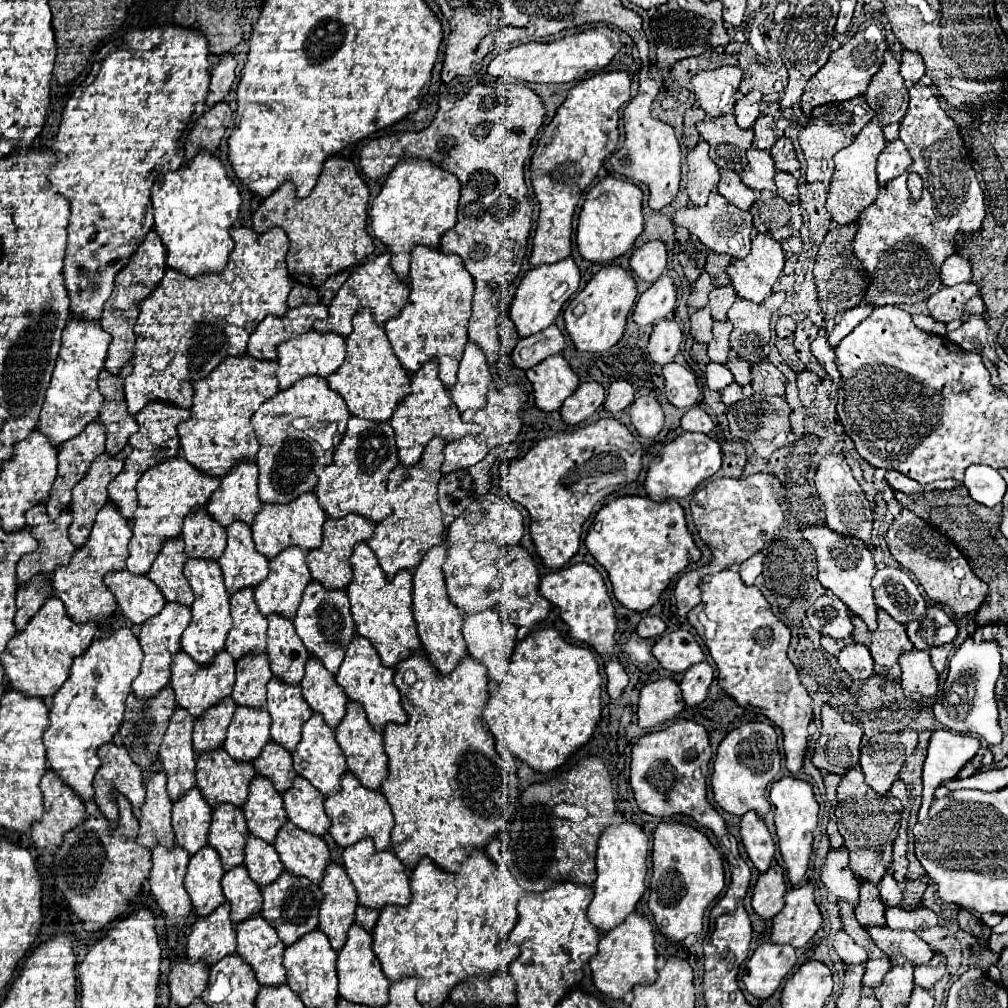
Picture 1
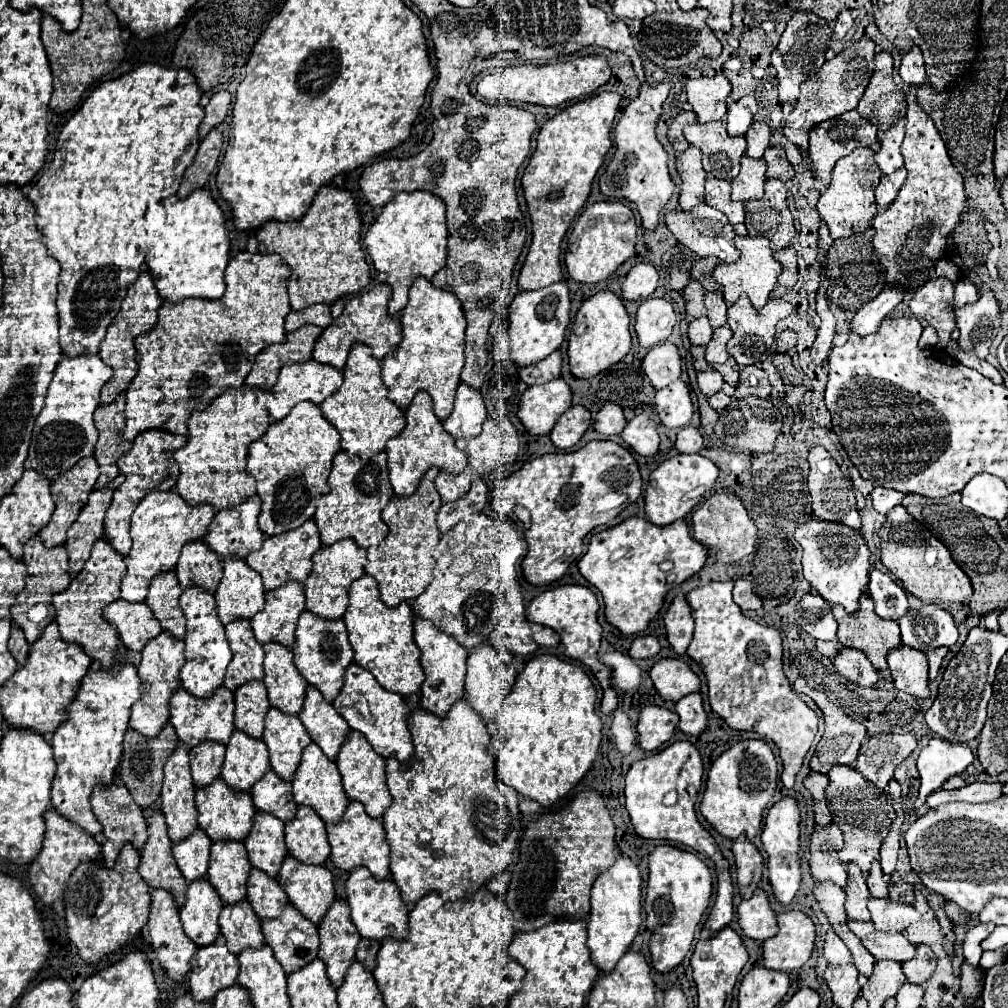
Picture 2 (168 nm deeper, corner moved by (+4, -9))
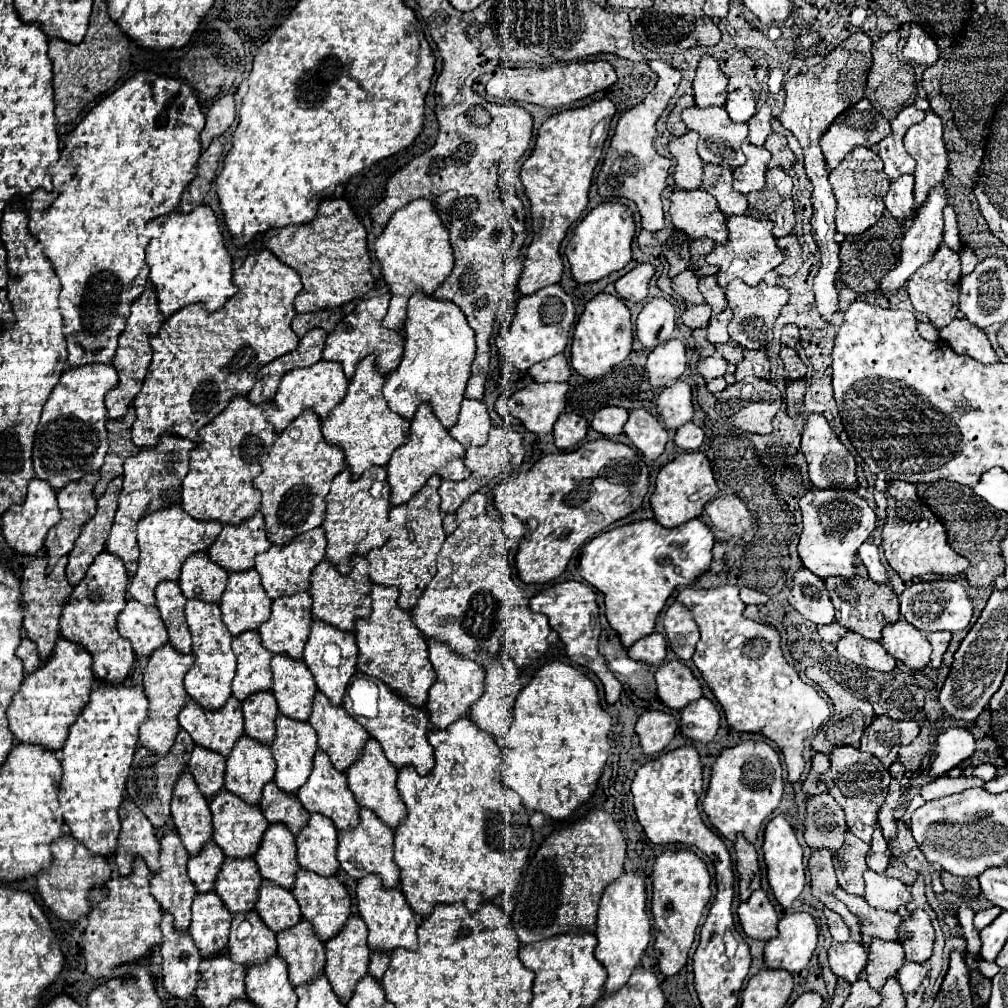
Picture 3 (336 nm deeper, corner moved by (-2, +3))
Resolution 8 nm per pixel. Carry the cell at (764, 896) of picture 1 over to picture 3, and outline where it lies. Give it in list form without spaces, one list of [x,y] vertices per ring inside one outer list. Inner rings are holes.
[[[755,890],[747,902],[739,904],[737,916],[739,916],[739,924],[743,926],[743,932],[749,938],[767,942],[777,936],[779,918],[763,890]]]

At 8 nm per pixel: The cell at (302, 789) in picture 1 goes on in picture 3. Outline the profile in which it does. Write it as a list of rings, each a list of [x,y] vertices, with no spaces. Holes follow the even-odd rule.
[[[311,814],[307,828],[299,832],[297,860],[303,870],[319,876],[335,876],[339,870],[337,860],[337,828],[325,816]]]

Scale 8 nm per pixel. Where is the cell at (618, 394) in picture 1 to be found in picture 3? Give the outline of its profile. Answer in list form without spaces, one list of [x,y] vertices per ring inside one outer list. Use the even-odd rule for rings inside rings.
[[[607,406],[595,412],[595,418],[591,422],[591,428],[595,428],[595,432],[613,438],[619,436],[623,432],[623,424],[627,422],[629,414],[625,408],[617,408],[617,406]]]

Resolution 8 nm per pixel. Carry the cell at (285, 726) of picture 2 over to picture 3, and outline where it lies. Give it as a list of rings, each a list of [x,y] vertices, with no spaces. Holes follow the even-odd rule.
[[[287,716],[277,718],[277,736],[271,744],[271,752],[277,764],[275,772],[275,784],[279,790],[287,794],[297,794],[297,790],[307,782],[311,768],[313,768],[313,756],[317,752],[317,740],[315,740],[315,730],[311,728],[309,722],[299,722],[291,720]]]

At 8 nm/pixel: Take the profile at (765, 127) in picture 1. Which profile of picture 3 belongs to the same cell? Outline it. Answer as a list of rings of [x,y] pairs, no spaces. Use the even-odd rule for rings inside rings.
[[[761,106],[755,116],[747,122],[749,126],[749,136],[747,140],[755,146],[763,146],[763,142],[767,140],[767,136],[771,134],[771,126],[769,126],[769,120],[771,120],[771,108],[769,106]]]

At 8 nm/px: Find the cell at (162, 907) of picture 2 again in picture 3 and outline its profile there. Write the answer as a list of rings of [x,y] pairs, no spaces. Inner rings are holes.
[[[163,912],[161,932],[163,932],[163,944],[161,944],[163,986],[171,996],[189,1000],[195,994],[199,982],[201,954],[195,948],[189,934],[175,932],[169,912]]]

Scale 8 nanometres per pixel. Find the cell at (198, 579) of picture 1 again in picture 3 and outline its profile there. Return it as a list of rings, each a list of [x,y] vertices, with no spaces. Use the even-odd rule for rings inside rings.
[[[187,600],[185,618],[193,638],[195,664],[185,676],[185,690],[203,710],[219,710],[231,696],[231,680],[235,676],[235,654],[231,650],[231,634],[227,632],[221,610],[215,604],[203,604],[201,600]]]

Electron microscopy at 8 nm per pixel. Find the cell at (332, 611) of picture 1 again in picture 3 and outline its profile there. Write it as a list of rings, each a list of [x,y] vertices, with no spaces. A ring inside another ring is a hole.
[[[313,622],[309,640],[305,644],[303,662],[311,670],[311,674],[315,678],[315,684],[317,684],[317,690],[323,692],[333,706],[341,706],[341,700],[343,700],[343,694],[345,694],[345,690],[351,682],[351,676],[357,672],[355,670],[355,664],[357,664],[355,634],[331,628],[323,622]]]

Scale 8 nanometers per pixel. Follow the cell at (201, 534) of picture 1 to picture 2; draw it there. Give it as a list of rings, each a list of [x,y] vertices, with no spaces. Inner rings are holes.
[[[191,540],[183,546],[175,572],[179,576],[181,588],[197,584],[201,588],[211,588],[209,592],[215,592],[223,568],[217,552],[213,552],[203,540]]]

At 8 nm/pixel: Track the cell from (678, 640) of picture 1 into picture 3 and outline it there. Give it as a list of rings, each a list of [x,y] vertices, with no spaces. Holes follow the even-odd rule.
[[[681,660],[661,664],[657,668],[655,680],[659,700],[671,710],[683,710],[687,704],[701,698],[699,680]]]

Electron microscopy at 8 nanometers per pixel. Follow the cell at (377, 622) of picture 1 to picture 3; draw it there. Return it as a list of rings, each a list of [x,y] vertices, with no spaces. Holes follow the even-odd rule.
[[[373,584],[373,614],[369,620],[357,620],[355,624],[355,640],[359,648],[357,670],[361,674],[383,680],[395,694],[407,698],[411,706],[423,708],[429,696],[429,688],[435,682],[435,670],[429,662],[427,640],[419,636],[419,630],[411,620],[411,612],[397,606],[397,596],[397,588]]]

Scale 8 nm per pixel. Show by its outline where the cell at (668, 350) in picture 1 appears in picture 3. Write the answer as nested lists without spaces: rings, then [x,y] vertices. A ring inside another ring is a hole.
[[[669,340],[647,356],[647,374],[651,388],[665,388],[671,386],[687,368],[685,346],[679,340]]]

